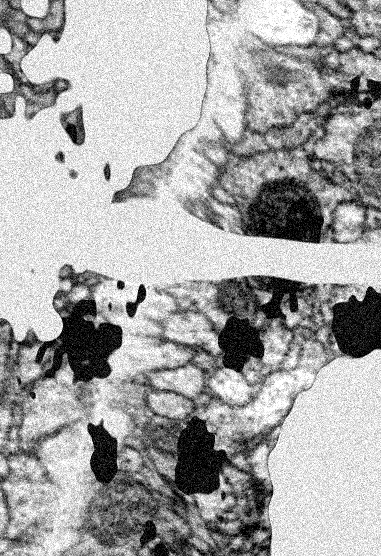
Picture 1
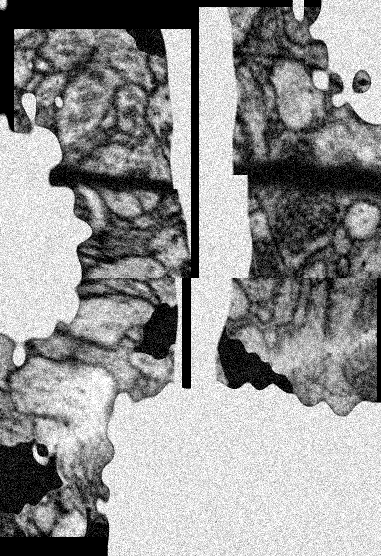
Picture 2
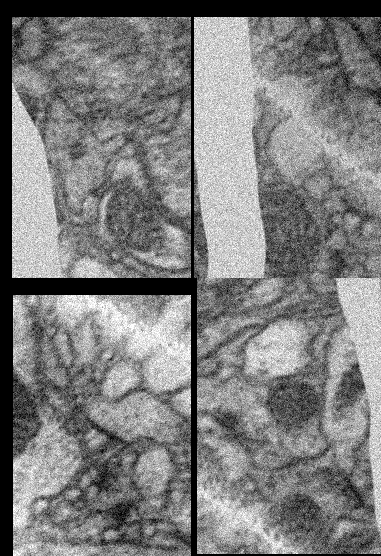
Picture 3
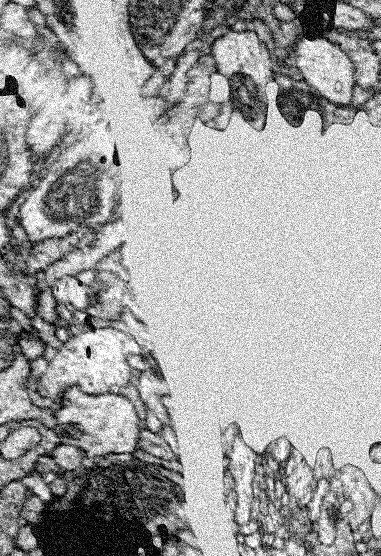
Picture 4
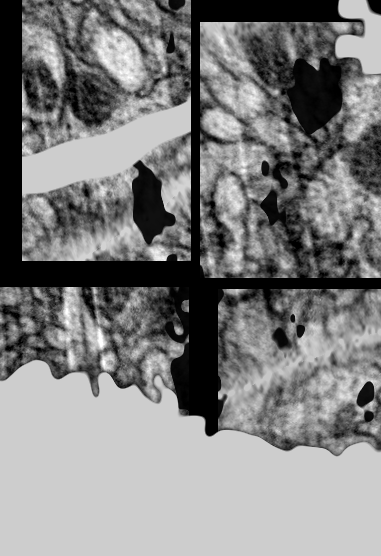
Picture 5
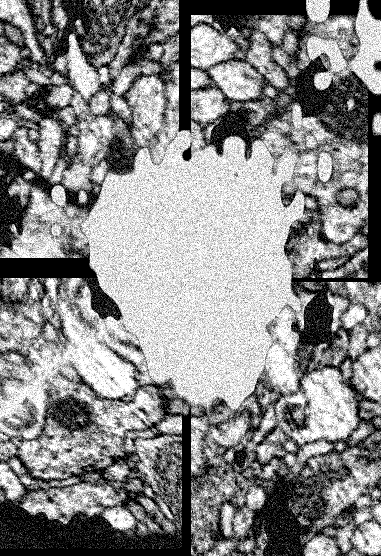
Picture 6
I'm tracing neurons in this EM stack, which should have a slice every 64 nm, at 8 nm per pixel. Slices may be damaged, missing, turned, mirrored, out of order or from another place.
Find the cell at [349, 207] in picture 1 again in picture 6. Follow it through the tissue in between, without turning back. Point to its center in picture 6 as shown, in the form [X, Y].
[123, 521]

